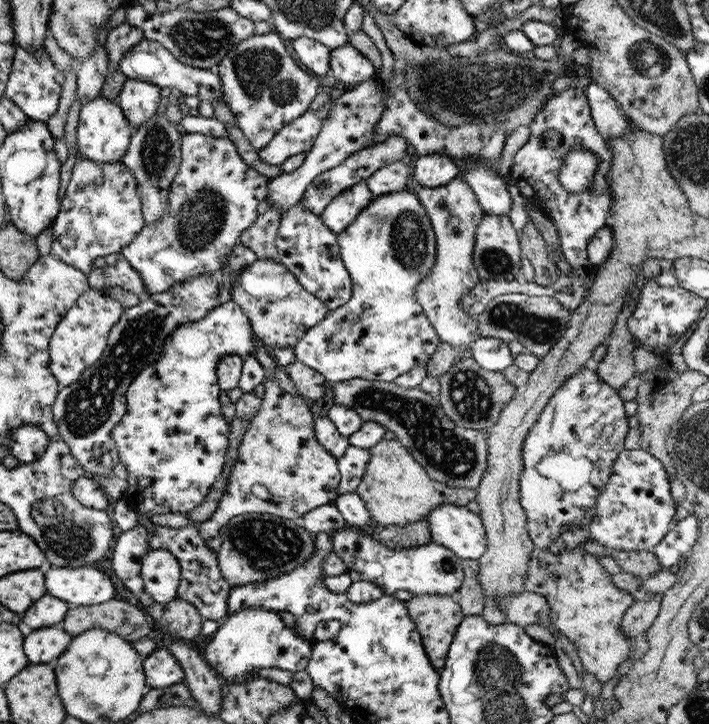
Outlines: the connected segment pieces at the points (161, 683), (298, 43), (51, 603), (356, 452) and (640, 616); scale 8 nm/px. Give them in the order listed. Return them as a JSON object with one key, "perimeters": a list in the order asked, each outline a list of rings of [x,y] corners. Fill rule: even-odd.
{"perimeters":[[[[156,648],[143,661],[145,682],[151,688],[166,688],[184,681],[185,672],[167,648]]],[[[306,36],[292,39],[292,48],[301,64],[315,77],[320,78],[328,74],[332,50]]],[[[47,592],[22,614],[22,622],[32,630],[58,626],[64,620],[68,607],[67,603]]],[[[352,445],[346,448],[344,456],[337,459],[337,465],[341,472],[338,494],[355,492],[364,476],[364,470],[366,470],[368,462],[370,462],[370,451],[368,449]]],[[[649,592],[642,594],[626,610],[620,622],[620,629],[634,640],[640,632],[646,632],[659,613],[663,593]]]]}

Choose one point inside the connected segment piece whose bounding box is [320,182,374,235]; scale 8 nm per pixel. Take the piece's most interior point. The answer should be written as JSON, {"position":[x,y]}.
{"position":[342,211]}

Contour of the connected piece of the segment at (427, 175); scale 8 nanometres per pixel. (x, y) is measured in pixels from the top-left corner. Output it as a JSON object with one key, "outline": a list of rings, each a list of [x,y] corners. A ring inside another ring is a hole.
{"outline":[[[440,153],[419,155],[415,162],[414,177],[418,184],[428,188],[444,186],[461,172],[460,163]]]}

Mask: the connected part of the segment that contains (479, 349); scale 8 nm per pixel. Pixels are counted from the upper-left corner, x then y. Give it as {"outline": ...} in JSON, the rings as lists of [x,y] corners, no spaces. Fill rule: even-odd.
{"outline":[[[480,337],[472,343],[470,356],[486,370],[503,372],[512,364],[514,357],[509,349],[509,343],[500,338]]]}

